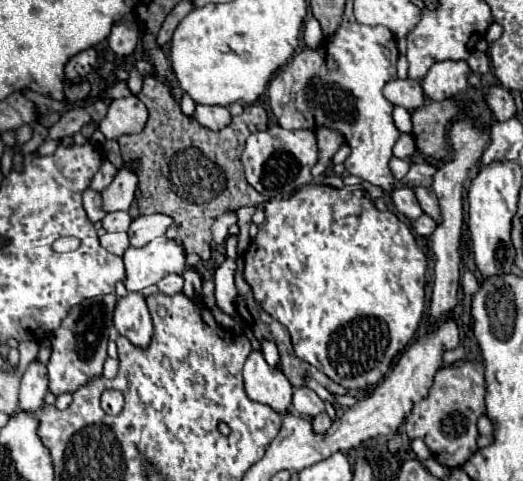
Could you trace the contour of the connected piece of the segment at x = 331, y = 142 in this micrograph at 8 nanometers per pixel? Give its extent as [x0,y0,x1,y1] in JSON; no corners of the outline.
[311,128,343,178]

